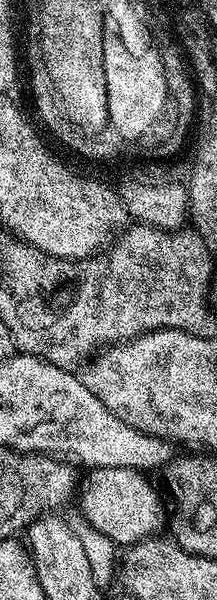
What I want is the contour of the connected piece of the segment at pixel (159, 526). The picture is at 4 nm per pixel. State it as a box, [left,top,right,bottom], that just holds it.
[79,468,166,546]

